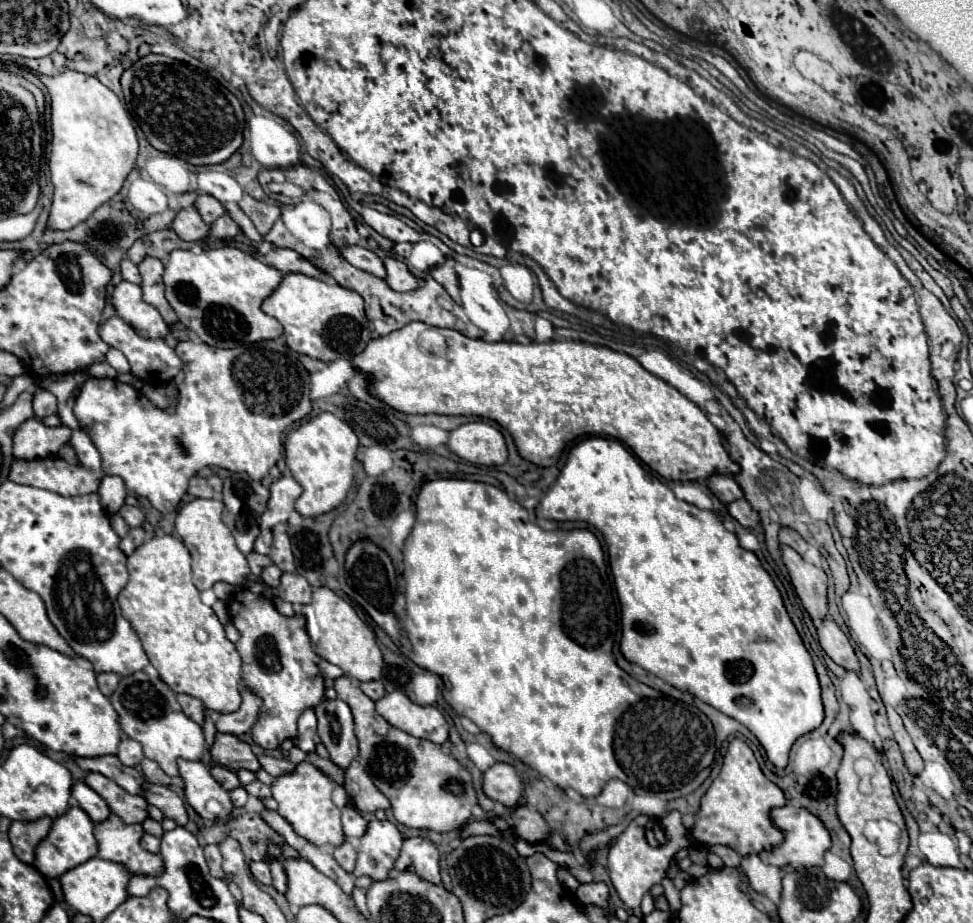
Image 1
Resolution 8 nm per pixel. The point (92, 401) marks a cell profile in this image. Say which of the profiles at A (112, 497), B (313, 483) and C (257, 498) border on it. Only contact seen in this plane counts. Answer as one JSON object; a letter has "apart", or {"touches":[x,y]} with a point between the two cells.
{"A":{"touches":[119,477]},"B":{"touches":[283,439]},"C":{"touches":[247,475]}}

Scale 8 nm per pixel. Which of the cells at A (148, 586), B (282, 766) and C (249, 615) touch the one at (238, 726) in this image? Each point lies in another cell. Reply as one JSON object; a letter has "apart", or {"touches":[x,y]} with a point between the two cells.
{"A":{"touches":[238,707]},"B":"apart","C":{"touches":[260,703]}}

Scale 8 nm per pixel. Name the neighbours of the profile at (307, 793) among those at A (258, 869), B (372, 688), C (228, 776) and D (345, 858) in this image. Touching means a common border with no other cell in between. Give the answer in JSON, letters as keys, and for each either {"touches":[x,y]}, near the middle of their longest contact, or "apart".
{"A":"apart","B":"apart","C":"apart","D":{"touches":[339,845]}}

